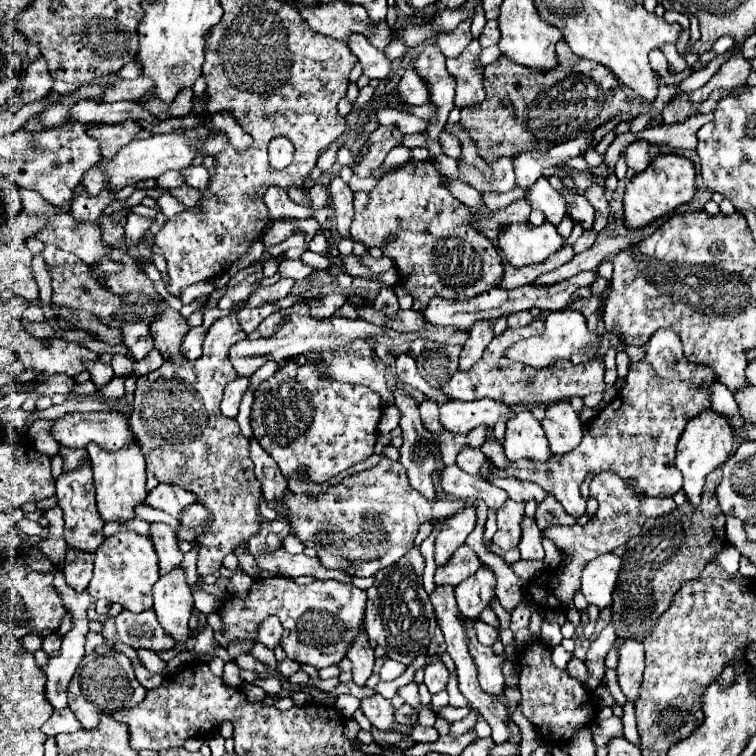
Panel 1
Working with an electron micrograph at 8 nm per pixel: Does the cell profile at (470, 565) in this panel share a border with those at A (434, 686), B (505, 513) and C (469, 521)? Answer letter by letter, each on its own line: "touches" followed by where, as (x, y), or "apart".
A: apart
B: apart
C: touches (451, 555)

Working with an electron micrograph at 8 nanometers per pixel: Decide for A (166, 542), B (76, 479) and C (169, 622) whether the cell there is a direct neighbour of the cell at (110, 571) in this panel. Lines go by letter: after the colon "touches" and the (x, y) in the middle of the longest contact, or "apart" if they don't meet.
A: touches (155, 554)
B: touches (98, 546)
C: touches (152, 592)

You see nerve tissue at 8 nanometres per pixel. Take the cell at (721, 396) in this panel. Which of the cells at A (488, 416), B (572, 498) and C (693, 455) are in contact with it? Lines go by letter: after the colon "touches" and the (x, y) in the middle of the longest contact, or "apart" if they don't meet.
A: apart
B: touches (709, 393)
C: touches (716, 411)

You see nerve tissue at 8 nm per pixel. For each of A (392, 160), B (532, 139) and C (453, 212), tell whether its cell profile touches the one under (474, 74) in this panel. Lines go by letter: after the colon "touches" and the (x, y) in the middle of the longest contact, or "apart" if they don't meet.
A: apart
B: touches (483, 90)
C: apart

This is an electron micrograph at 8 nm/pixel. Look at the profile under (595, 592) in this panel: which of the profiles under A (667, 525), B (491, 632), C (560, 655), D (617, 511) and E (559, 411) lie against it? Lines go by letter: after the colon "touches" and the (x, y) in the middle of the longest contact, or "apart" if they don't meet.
A: touches (615, 582)
B: apart
C: apart
D: touches (589, 562)
E: apart

